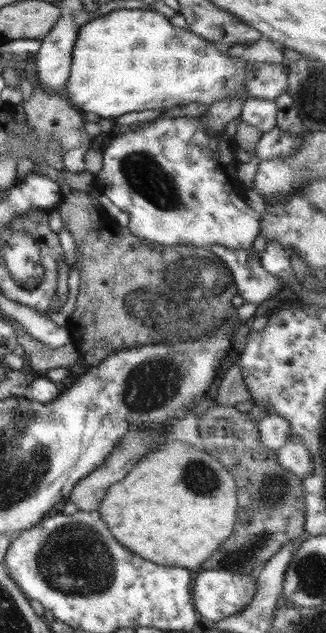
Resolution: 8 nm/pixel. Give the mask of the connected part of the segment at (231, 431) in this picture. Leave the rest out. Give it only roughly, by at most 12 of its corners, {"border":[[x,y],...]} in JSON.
{"border":[[245,406],[211,407],[199,438],[238,487],[238,522],[201,564],[255,574],[306,536],[302,478]]}

